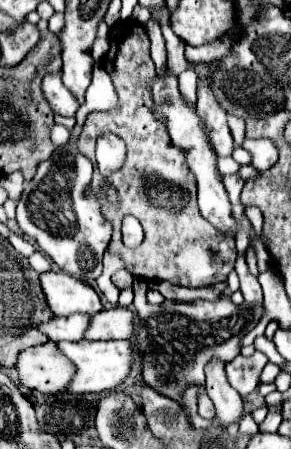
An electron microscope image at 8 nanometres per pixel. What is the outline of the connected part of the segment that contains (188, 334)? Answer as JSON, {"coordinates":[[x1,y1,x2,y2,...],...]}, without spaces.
{"coordinates":[[134,278,134,308,138,314,136,346,144,354,144,382,180,404,182,392,188,386,196,384,198,388,204,388,204,366,208,358,222,358,226,362,228,354,236,356,240,352,240,338,264,316,262,304,236,306,230,298,218,298,212,302,164,300,160,306,154,306,146,300,146,280,140,278]]}

